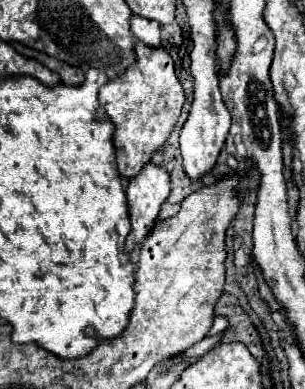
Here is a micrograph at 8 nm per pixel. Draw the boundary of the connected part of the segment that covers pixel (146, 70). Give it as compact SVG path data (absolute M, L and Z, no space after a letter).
M136 39L134 65L130 65L116 81L100 87L98 101L114 125L114 149L120 175L132 179L150 161L152 153L164 145L184 105L184 91L174 73L174 61L168 49L150 47Z

